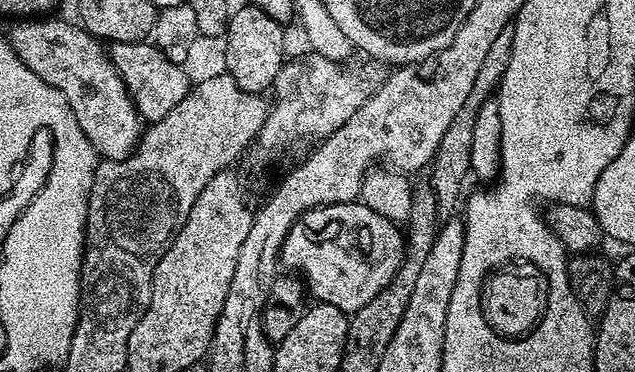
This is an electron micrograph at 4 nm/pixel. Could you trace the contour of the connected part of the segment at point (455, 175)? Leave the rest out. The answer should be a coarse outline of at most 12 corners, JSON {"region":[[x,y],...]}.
{"region":[[501,29],[429,164],[440,220],[452,218],[472,174],[478,109],[509,69],[513,30]]}

